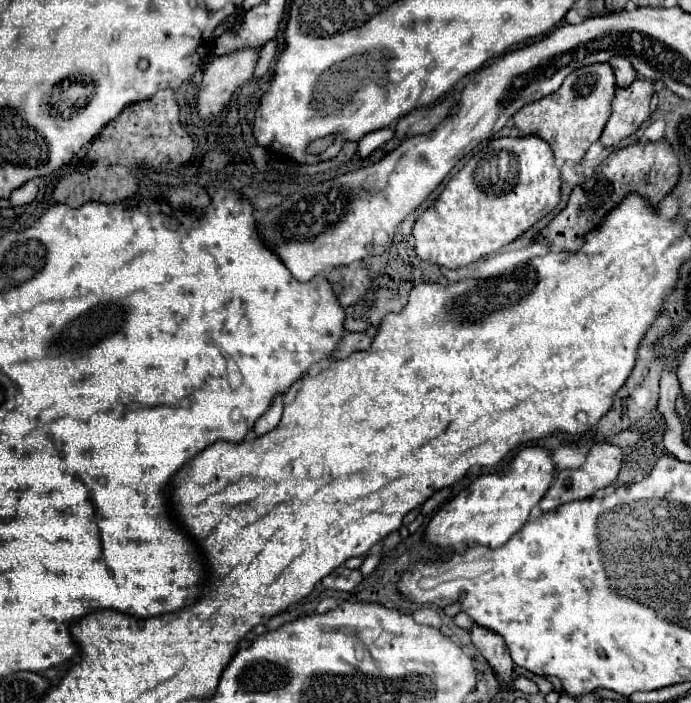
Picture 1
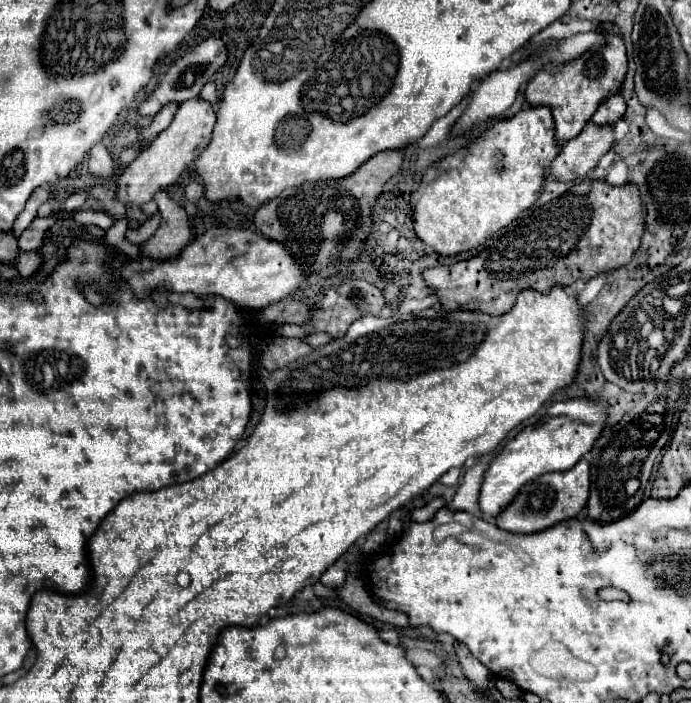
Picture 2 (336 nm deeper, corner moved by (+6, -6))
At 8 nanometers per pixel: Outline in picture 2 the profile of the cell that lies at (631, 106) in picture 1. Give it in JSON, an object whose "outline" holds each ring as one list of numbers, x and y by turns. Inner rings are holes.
{"outline":[[588,123,576,139,564,143,560,155,550,167,550,173,554,173,558,181,586,177,588,171,598,165,600,157,612,149,614,141,614,125,596,127,596,123]]}

